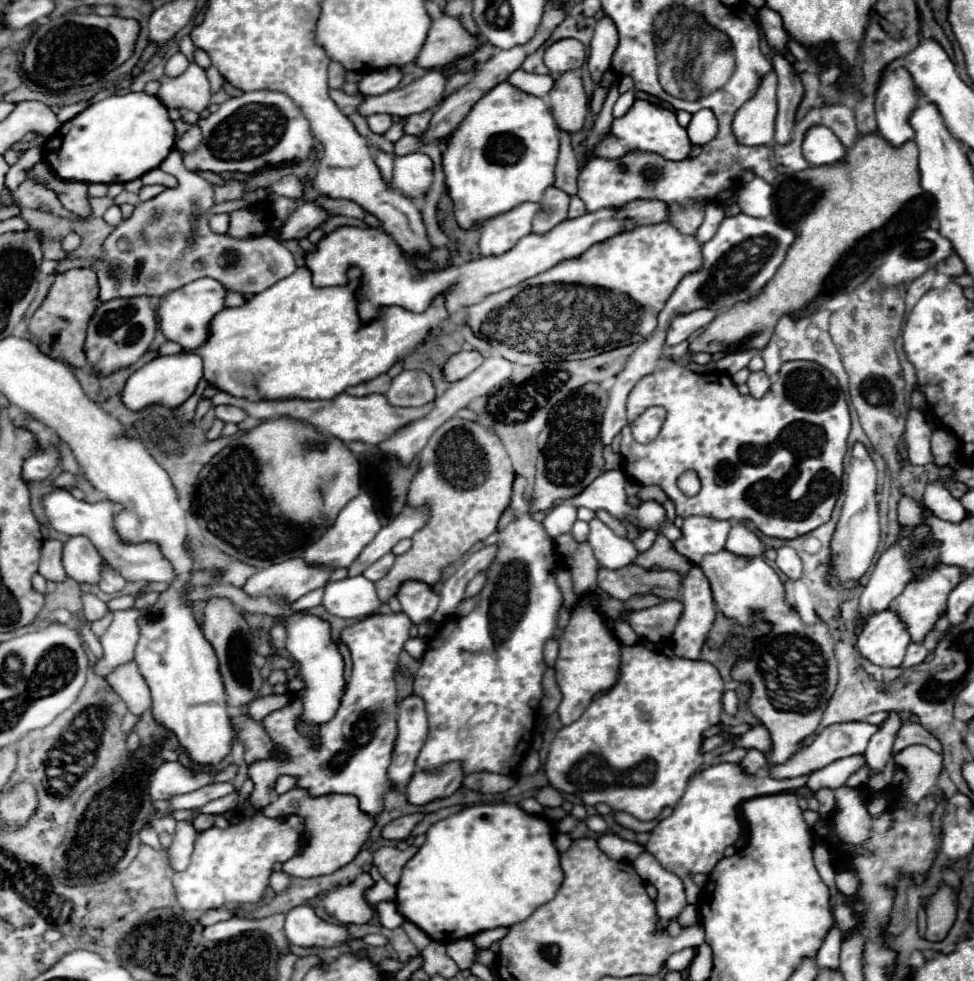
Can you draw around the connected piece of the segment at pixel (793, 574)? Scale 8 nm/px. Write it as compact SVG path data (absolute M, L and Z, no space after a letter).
M784 546L784 548L778 550L776 566L778 566L790 580L798 580L800 574L802 574L802 562L800 562L798 554L796 554L790 546Z

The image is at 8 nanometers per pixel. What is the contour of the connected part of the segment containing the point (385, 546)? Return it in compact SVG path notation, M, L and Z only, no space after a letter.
M404 506L402 514L396 516L390 524L386 524L376 534L376 538L362 550L362 554L352 562L352 566L348 568L348 578L362 574L370 564L374 564L378 558L388 554L396 542L400 542L402 538L412 538L412 534L416 530L420 530L426 522L428 522L428 508L426 506L418 508L418 510Z

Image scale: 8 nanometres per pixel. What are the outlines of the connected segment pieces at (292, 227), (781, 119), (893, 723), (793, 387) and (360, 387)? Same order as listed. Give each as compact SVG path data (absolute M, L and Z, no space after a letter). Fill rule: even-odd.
M304 202L300 204L292 214L290 218L280 226L278 230L278 240L300 240L300 238L306 238L310 230L318 228L320 222L324 222L328 218L328 212L322 210L320 206L312 204L312 202Z
M772 56L772 66L778 76L778 116L776 116L776 144L786 144L794 128L794 114L802 100L804 88L792 64L782 56Z
M890 712L890 718L870 738L870 744L864 752L864 764L868 766L870 778L884 772L886 764L892 760L892 744L894 744L894 736L898 728L900 728L900 718L896 712Z
M794 360L794 362L784 362L782 364L784 368L784 380L780 382L774 382L772 388L766 392L764 398L756 400L752 396L742 396L738 392L738 388L734 386L732 378L724 372L712 372L712 374L696 374L692 370L688 370L686 366L678 364L678 362L670 362L666 368L642 378L634 390L630 392L628 396L628 426L622 428L622 440L620 440L620 454L624 458L624 472L628 474L630 480L638 482L640 486L660 486L666 496L674 502L676 506L676 514L680 518L688 518L688 516L706 516L706 518L718 518L718 520L750 520L764 536L772 536L772 538L784 538L784 540L792 540L792 538L798 538L798 536L804 536L808 532L812 532L814 528L822 526L824 522L830 520L830 514L832 514L832 508L836 504L836 498L838 498L838 492L840 492L840 482L842 482L842 460L844 460L844 454L846 454L846 440L848 440L848 434L850 434L850 412L848 412L848 404L846 404L846 396L842 392L842 388L838 386L838 380L834 378L832 372L828 372L824 366L816 364L816 362L806 362L806 360ZM650 406L662 406L666 408L666 422L658 434L656 440L652 440L650 444L638 444L634 438L632 438L632 432L630 432L630 422L634 422L634 416L640 416L644 410L648 410ZM722 462L728 462L736 468L736 476L728 478L728 480L722 480L720 478L720 470L718 466ZM684 472L696 472L700 476L700 482L702 482L702 488L696 496L686 496L680 488L678 488L678 478L684 474Z
M380 374L368 382L362 382L362 384L356 384L356 386L350 386L346 390L346 394L354 394L354 396L366 396L366 394L386 394L388 386L390 386L392 378L388 374Z

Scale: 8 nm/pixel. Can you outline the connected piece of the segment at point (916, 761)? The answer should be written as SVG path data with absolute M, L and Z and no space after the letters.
M908 746L898 752L894 760L904 766L910 776L908 786L902 792L902 808L912 810L914 806L918 806L918 802L922 802L922 798L932 792L942 770L942 756L926 746Z

